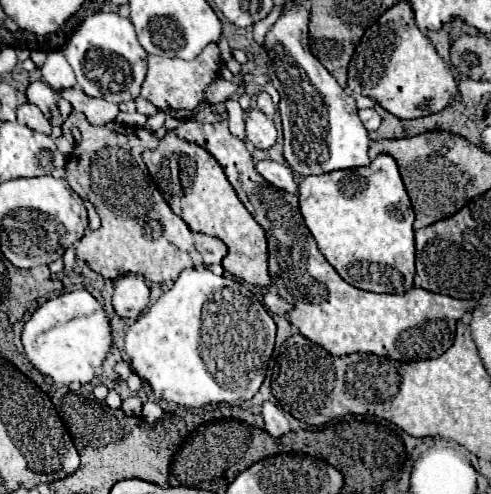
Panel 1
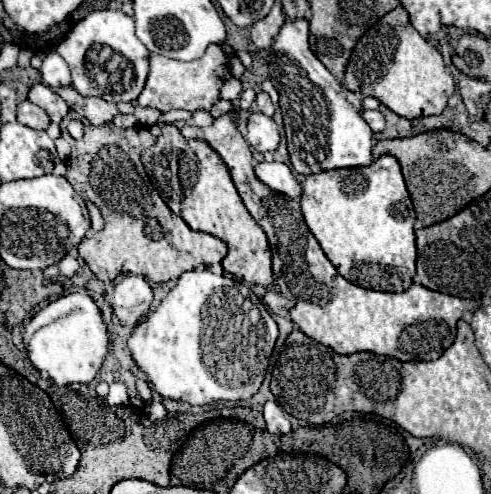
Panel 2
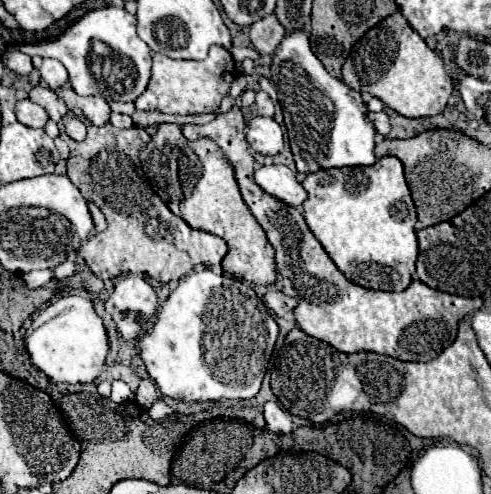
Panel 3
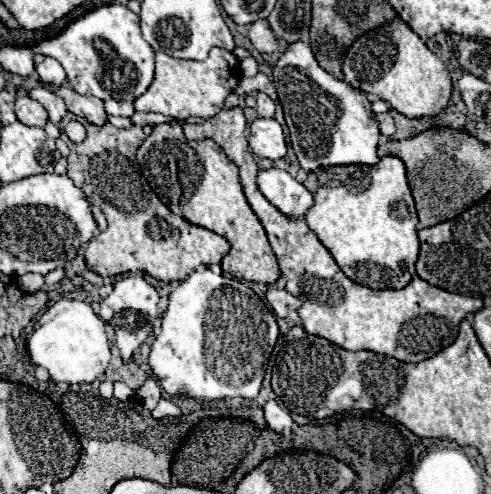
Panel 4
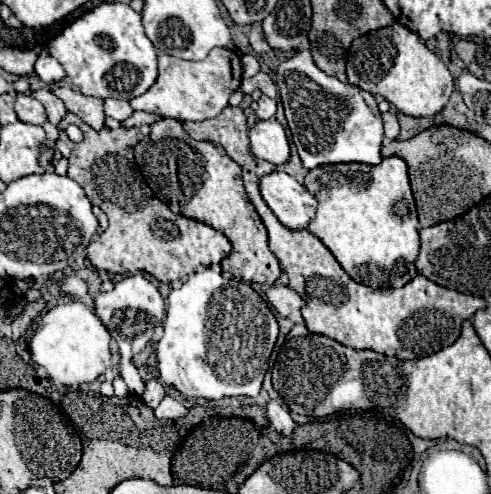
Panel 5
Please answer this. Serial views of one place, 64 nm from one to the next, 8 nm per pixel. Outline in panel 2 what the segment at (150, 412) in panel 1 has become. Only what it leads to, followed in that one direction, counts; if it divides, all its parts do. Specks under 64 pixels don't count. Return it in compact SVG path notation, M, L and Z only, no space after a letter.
M154 400L150 406L144 408L144 412L146 412L146 416L148 416L152 422L162 420L162 418L166 416L166 408L164 408L164 404L162 404L160 400Z

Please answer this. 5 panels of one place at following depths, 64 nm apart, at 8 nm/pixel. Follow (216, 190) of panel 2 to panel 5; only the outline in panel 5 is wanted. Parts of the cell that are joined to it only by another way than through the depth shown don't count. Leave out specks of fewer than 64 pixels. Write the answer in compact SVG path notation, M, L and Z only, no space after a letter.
M156 120L150 128L150 134L136 144L134 156L152 192L172 210L210 224L232 242L232 254L221 262L223 272L244 282L274 284L282 268L268 248L268 232L244 190L242 168L220 146L192 140L178 120Z

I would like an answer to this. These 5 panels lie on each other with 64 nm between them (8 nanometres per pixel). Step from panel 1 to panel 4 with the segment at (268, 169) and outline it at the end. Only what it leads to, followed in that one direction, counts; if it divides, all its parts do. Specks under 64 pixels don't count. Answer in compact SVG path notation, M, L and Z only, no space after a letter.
M270 168L258 172L258 188L264 198L290 220L306 218L306 212L312 208L312 194L296 182L288 172Z

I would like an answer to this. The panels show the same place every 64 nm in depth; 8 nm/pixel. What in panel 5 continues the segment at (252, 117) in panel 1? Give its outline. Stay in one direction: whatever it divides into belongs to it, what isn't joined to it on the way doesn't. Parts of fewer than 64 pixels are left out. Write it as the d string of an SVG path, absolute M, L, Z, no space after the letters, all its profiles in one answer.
M260 120L250 130L250 150L256 158L282 166L290 160L290 144L284 126L272 120Z

